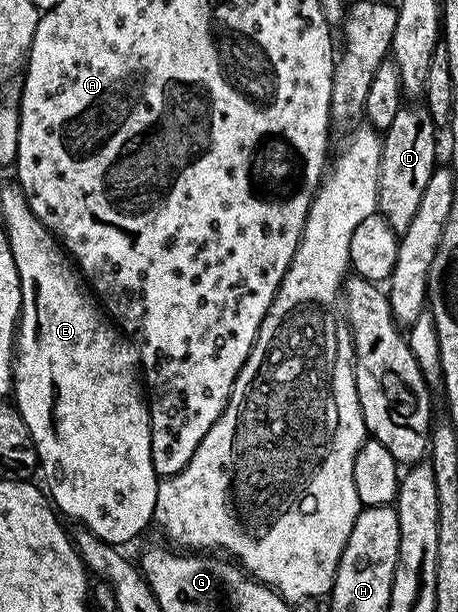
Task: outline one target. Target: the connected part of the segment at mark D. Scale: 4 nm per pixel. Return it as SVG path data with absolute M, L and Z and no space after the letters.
M404 106L397 110L397 118L382 133L383 150L381 156L381 174L379 175L379 206L377 212L387 220L395 233L409 230L425 186L429 183L429 174L437 167L435 160L435 120L427 108Z

